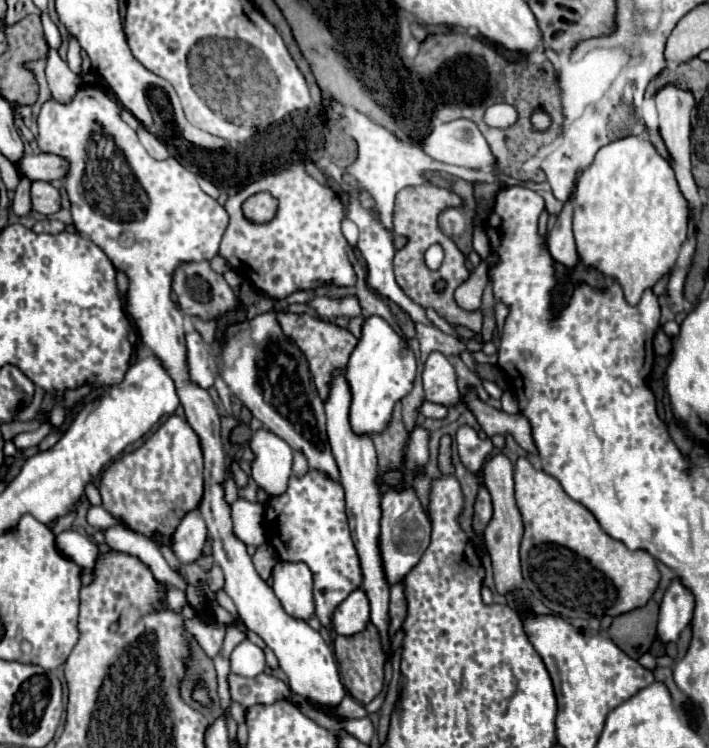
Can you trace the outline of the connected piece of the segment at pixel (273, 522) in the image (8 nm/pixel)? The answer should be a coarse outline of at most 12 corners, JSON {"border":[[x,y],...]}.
{"border":[[316,470],[266,502],[280,560],[312,570],[316,616],[362,584],[344,490]]}

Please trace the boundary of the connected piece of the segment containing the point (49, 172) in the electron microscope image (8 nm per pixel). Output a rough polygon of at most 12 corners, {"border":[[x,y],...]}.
{"border":[[56,154],[22,156],[16,172],[32,182],[60,180],[66,160]]}

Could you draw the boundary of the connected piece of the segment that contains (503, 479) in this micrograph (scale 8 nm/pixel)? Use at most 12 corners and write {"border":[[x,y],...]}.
{"border":[[494,454],[484,484],[494,516],[484,532],[496,592],[520,586],[522,516],[512,462]]}

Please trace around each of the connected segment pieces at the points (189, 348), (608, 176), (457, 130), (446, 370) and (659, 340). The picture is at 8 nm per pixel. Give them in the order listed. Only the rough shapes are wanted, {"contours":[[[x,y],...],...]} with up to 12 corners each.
{"contours":[[[200,332],[186,334],[188,374],[200,388],[214,384]],[[636,136],[580,174],[584,266],[636,306],[676,264],[688,210]],[[468,118],[420,142],[432,160],[494,168],[494,156]],[[432,352],[424,364],[428,402],[456,406],[462,398],[448,358]],[[662,330],[656,334],[656,352],[666,356],[672,348]]]}

